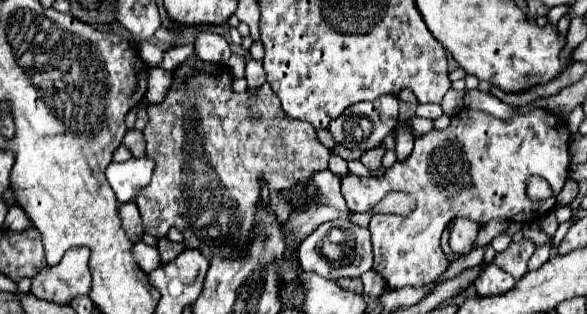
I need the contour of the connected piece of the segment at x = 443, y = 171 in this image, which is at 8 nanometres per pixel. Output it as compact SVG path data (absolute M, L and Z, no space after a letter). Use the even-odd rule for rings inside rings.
M462 108L458 116L452 116L452 122L446 130L430 130L424 136L418 136L414 140L414 150L404 162L396 162L382 178L370 176L360 178L354 174L348 174L342 178L342 196L350 210L370 210L374 204L378 204L388 192L404 192L416 198L416 208L408 216L400 214L374 214L370 220L368 230L372 232L372 244L374 244L374 266L372 270L382 276L386 290L398 290L404 286L412 288L424 288L428 284L434 284L450 266L450 260L440 248L440 236L444 228L458 216L470 218L478 224L486 224L490 220L508 220L508 222L530 222L536 220L540 214L548 214L548 210L554 210L556 196L564 188L568 174L570 174L570 132L566 128L566 122L542 108L530 110L522 116L514 116L512 120L498 120L490 114L484 114L480 110ZM530 176L542 176L548 180L552 188L552 196L542 202L534 202L526 196L526 180Z

